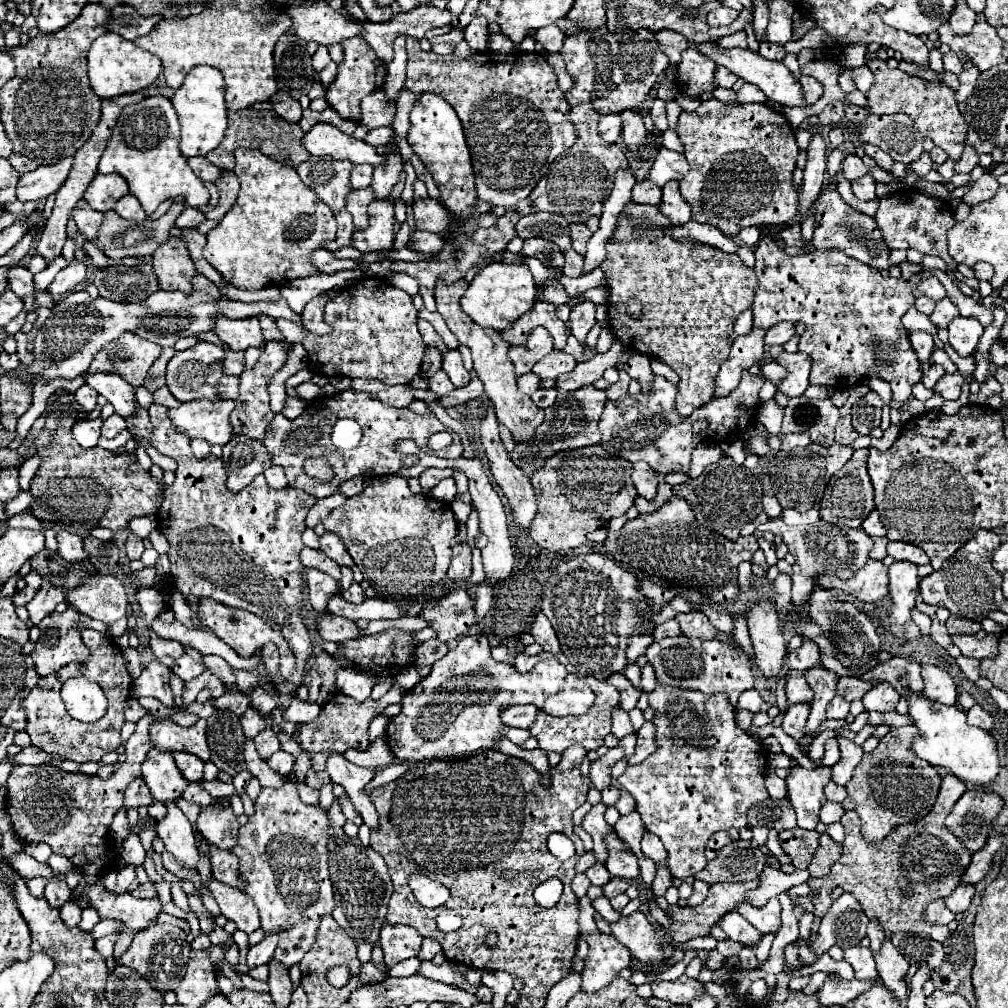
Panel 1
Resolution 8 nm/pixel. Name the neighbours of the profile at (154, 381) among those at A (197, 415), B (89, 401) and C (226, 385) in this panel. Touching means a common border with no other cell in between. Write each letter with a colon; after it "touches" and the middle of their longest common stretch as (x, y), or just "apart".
A: apart
B: apart
C: apart

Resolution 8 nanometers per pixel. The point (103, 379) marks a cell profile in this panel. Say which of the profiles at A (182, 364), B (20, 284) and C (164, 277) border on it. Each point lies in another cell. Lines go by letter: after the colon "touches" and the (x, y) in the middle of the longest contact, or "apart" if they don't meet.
A: apart
B: apart
C: apart

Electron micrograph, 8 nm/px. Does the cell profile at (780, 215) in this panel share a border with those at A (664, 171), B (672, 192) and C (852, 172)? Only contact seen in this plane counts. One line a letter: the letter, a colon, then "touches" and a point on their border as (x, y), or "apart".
A: touches (688, 166)
B: touches (685, 200)
C: apart

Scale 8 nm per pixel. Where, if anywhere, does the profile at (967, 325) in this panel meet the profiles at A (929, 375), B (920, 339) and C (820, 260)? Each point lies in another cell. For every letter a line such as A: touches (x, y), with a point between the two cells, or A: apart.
A: apart
B: apart
C: touches (974, 317)

